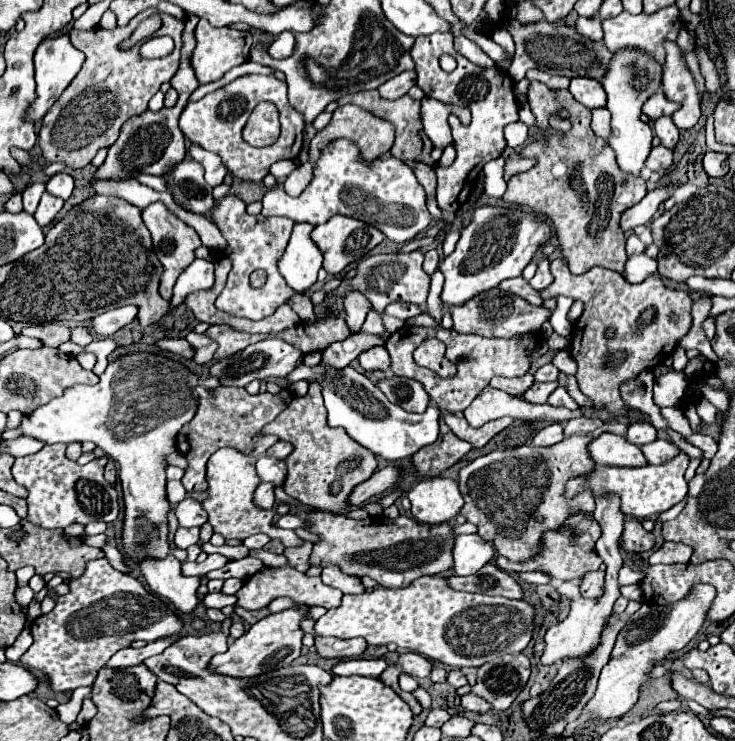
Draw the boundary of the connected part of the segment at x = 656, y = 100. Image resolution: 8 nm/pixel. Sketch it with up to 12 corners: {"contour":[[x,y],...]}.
{"contour":[[654,93],[642,111],[654,121],[672,115],[678,103],[672,103],[664,93]]}

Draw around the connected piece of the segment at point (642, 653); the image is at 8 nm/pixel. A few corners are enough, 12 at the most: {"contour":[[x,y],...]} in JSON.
{"contour":[[714,587],[642,603],[618,635],[596,695],[598,719],[626,715],[646,673],[684,649],[706,621]]}

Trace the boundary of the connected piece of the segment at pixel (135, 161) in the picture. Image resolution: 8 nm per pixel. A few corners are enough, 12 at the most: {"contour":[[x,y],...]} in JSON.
{"contour":[[186,15],[174,107],[122,125],[96,179],[162,177],[186,157],[178,117],[200,85],[190,55],[196,15]]}

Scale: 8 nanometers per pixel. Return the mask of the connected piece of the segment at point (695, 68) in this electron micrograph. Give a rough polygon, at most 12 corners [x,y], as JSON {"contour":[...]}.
{"contour":[[693,51],[684,55],[686,64],[700,89],[706,91],[704,78],[699,69],[696,55]]}

